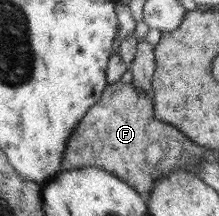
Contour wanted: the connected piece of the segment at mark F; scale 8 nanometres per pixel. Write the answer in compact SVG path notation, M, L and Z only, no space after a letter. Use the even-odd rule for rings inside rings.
M118 81L106 85L100 99L88 109L80 125L72 131L61 167L64 172L80 167L100 167L127 182L147 200L159 177L168 176L172 171L196 175L202 159L202 147L194 145L176 127L154 119L154 107L150 97L146 97L144 92L136 90L131 84ZM166 149L172 155L172 159L166 159L168 165L164 165L164 161L158 163ZM160 165L164 165L164 169L160 169Z

